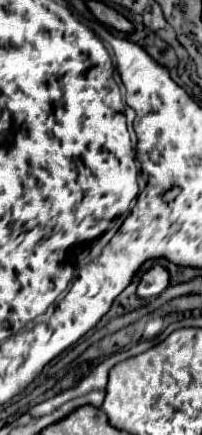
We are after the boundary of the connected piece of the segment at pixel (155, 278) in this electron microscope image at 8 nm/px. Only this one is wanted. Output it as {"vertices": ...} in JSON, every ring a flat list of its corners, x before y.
{"vertices":[[152,267,148,273,142,275,142,281,136,289,136,295,140,299,152,299,160,295,168,287,168,273,164,267]]}

